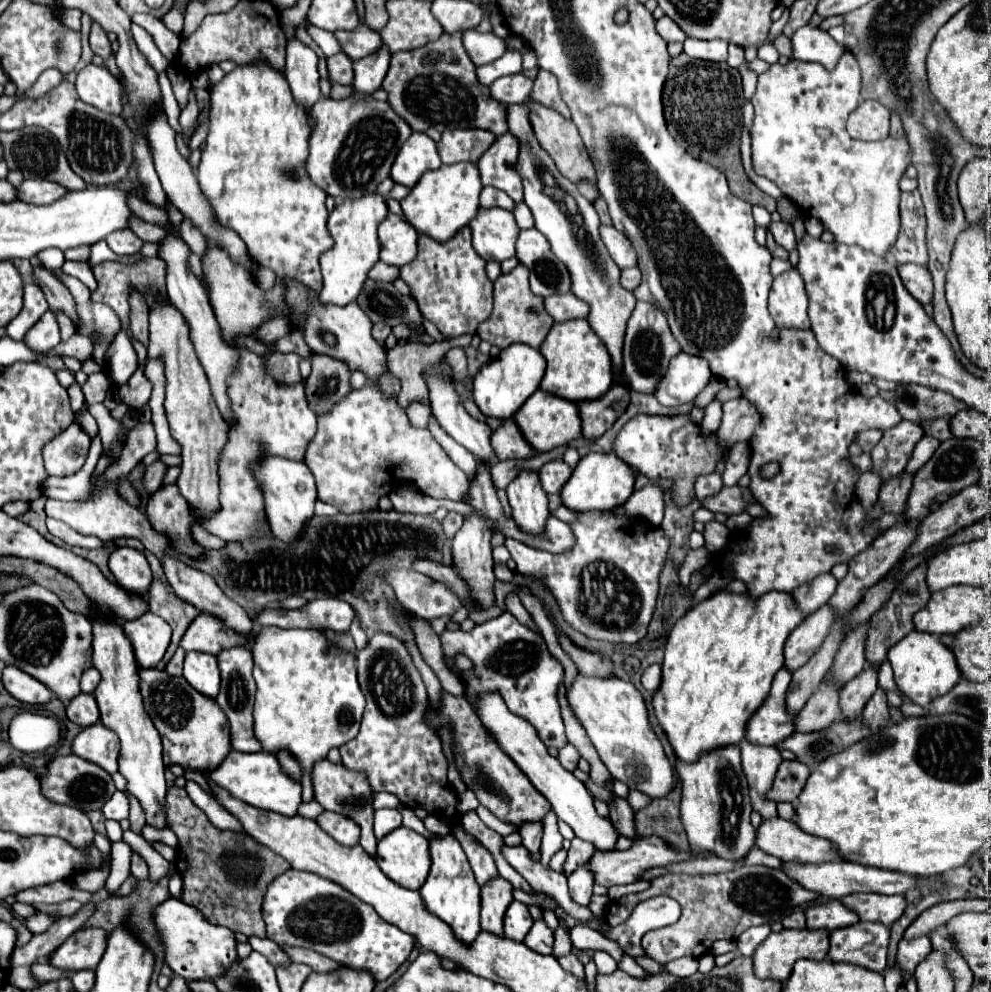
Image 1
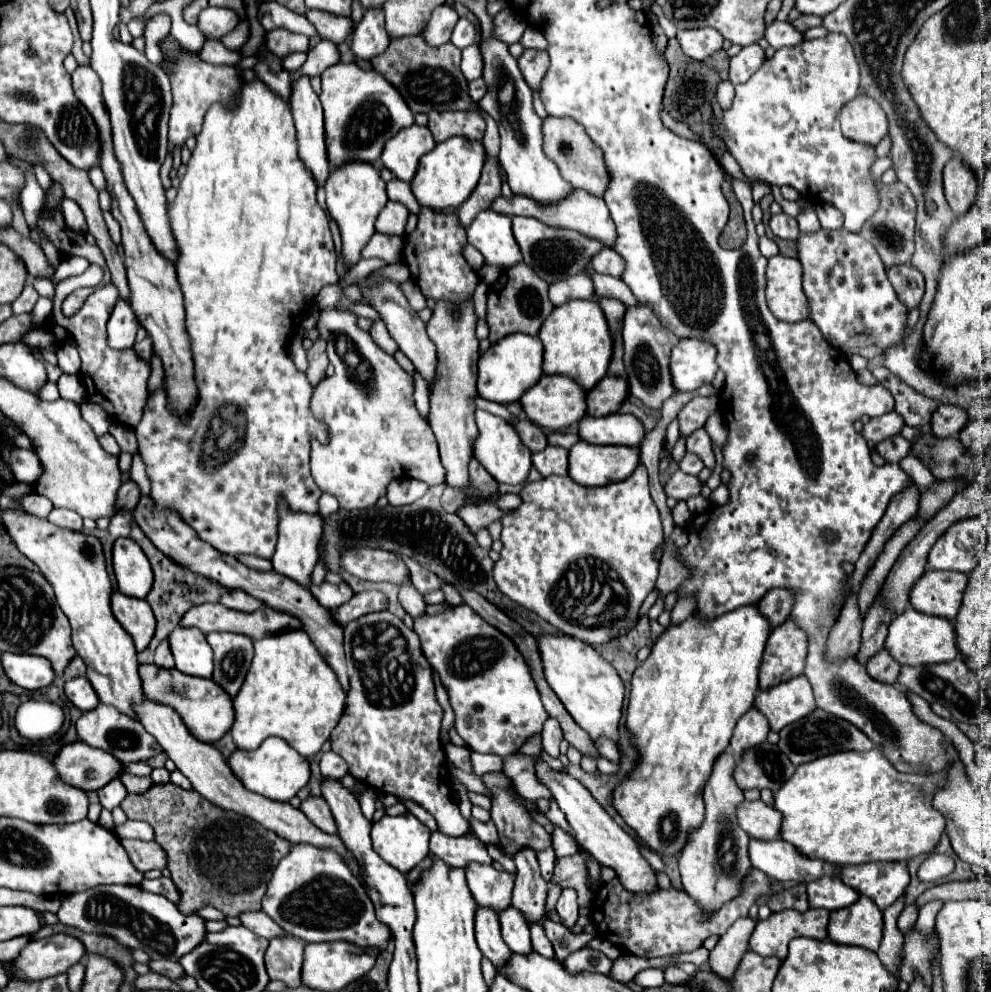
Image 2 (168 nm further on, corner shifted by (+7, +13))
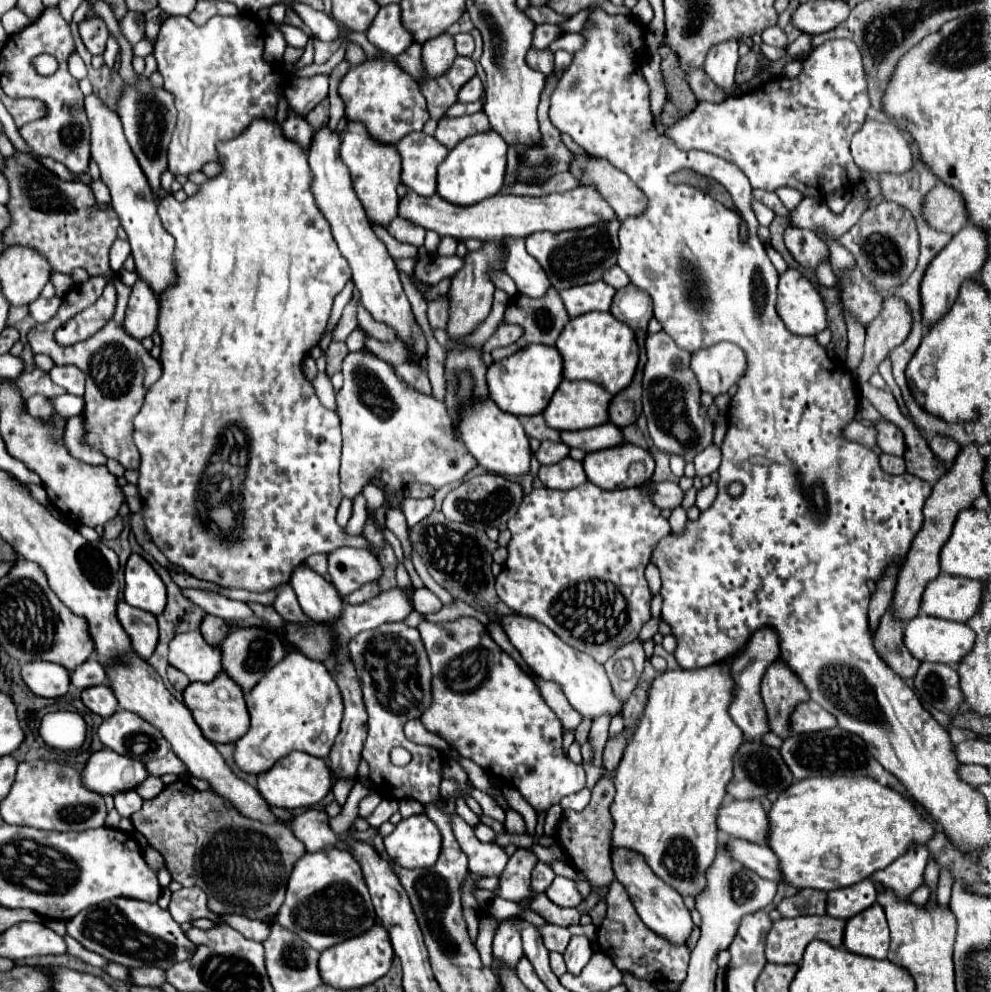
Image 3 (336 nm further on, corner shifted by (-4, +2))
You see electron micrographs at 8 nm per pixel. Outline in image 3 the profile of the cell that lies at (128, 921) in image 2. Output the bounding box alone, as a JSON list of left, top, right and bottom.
[66,899,194,969]

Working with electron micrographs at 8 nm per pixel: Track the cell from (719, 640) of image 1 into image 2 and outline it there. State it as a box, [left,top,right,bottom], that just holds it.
[613,604,771,856]

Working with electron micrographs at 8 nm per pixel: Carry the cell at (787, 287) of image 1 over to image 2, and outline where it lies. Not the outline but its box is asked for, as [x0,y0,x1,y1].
[767,256,809,322]

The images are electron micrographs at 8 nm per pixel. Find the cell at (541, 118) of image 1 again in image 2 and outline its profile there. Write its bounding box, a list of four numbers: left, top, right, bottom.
[541,116,609,196]

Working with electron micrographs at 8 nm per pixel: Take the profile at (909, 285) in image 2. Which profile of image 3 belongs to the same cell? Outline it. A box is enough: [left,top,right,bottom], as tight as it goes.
[854,297,910,385]

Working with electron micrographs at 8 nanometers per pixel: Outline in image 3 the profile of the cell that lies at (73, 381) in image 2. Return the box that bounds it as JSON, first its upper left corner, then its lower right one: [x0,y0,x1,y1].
[50,395,84,419]

